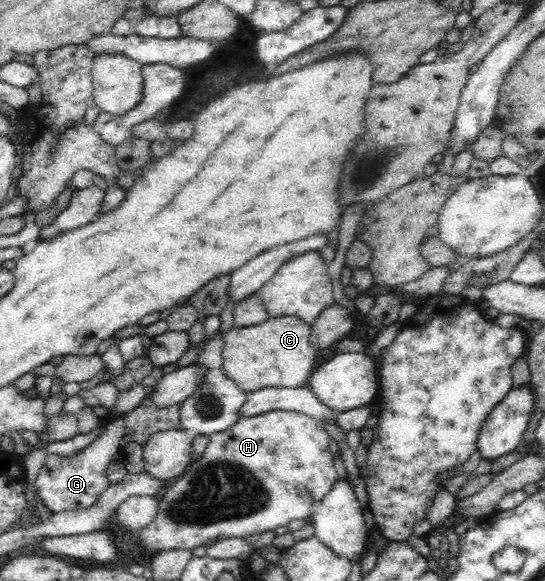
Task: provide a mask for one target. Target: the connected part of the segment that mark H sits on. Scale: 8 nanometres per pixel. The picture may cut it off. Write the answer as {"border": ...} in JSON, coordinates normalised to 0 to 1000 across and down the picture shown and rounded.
{"border":[[[499,706],[499,709],[475,713],[464,718],[444,718],[418,740],[383,749],[383,761],[369,788],[356,790],[334,821],[308,830],[306,840],[290,854],[292,881],[284,895],[257,914],[244,914],[242,926],[275,950],[294,950],[316,945],[356,945],[361,940],[382,940],[409,926],[455,926],[479,916],[503,914],[514,905],[523,905],[538,895],[560,895],[574,888],[591,864],[591,859],[609,843],[620,823],[613,795],[615,785],[606,776],[606,750],[594,740],[589,725],[560,713],[539,711],[538,706]]]}

